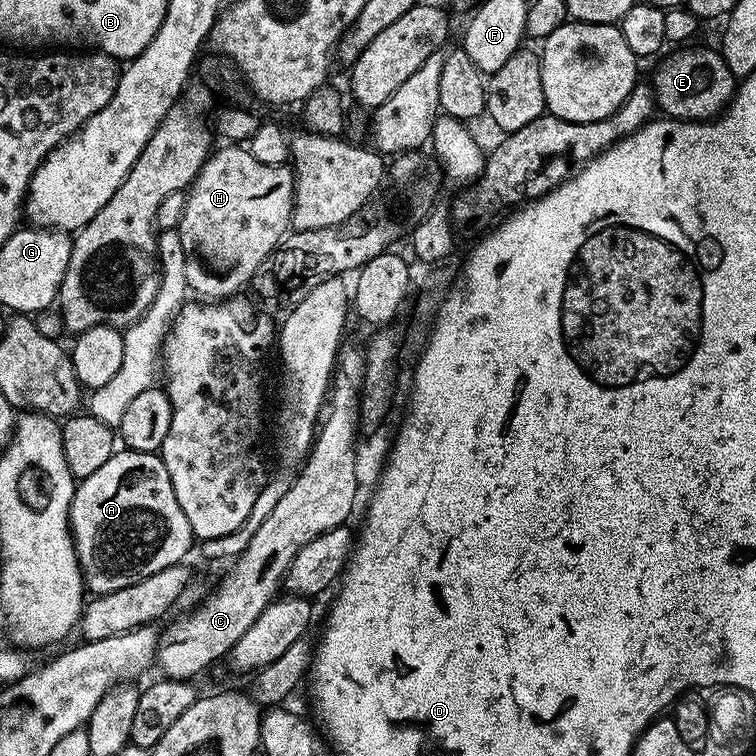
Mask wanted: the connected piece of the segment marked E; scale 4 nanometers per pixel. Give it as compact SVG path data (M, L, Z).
M680 46L672 53L669 51L650 79L655 107L674 120L710 120L719 116L732 101L738 87L737 76L730 66L726 66L715 47L692 47Z

